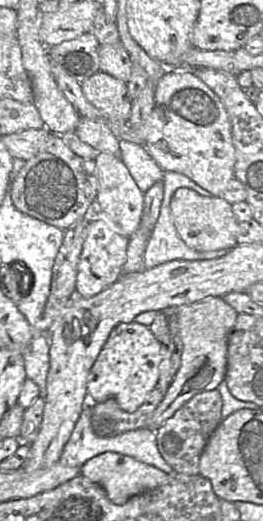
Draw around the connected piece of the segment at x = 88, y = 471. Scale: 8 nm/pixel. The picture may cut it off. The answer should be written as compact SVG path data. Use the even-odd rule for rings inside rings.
M112 452L103 453L85 462L81 467L80 474L100 485L109 500L116 505L122 505L135 495L160 487L168 479L166 473L153 466Z

